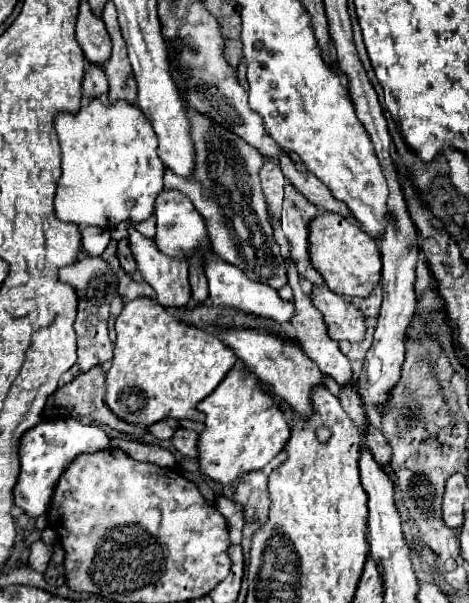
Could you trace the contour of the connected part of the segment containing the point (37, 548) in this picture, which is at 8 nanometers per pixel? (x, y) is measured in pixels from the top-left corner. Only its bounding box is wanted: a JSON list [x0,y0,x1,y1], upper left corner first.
[29,541,53,571]

